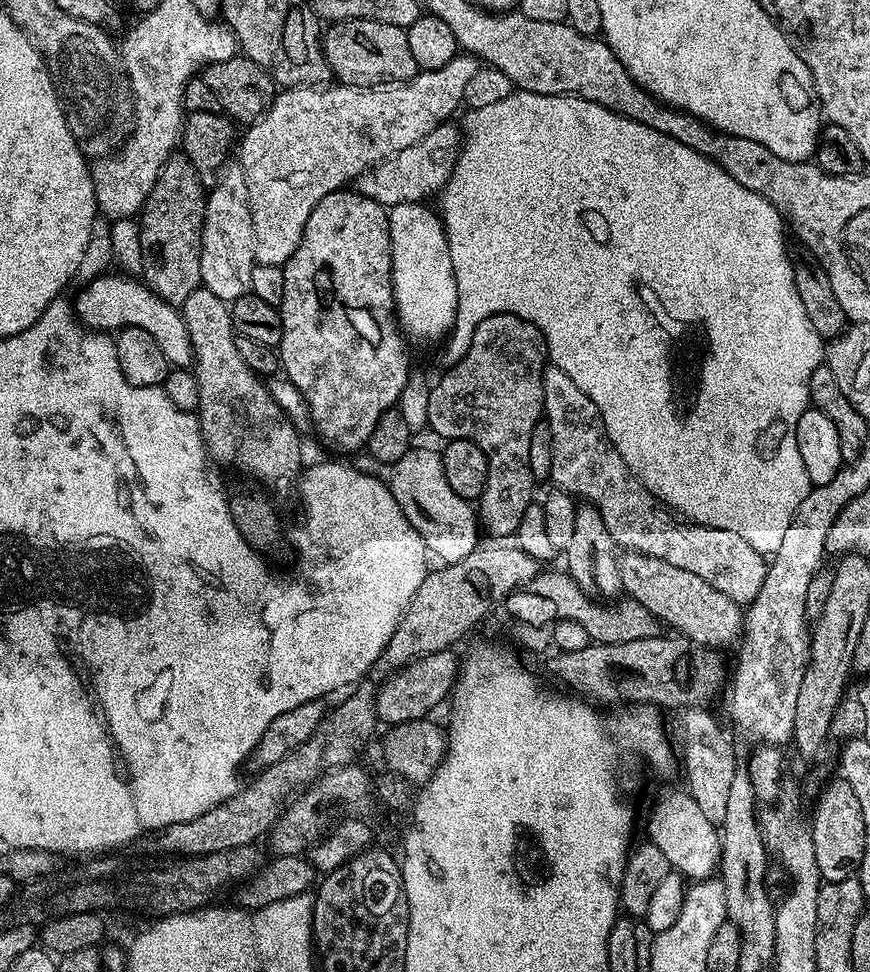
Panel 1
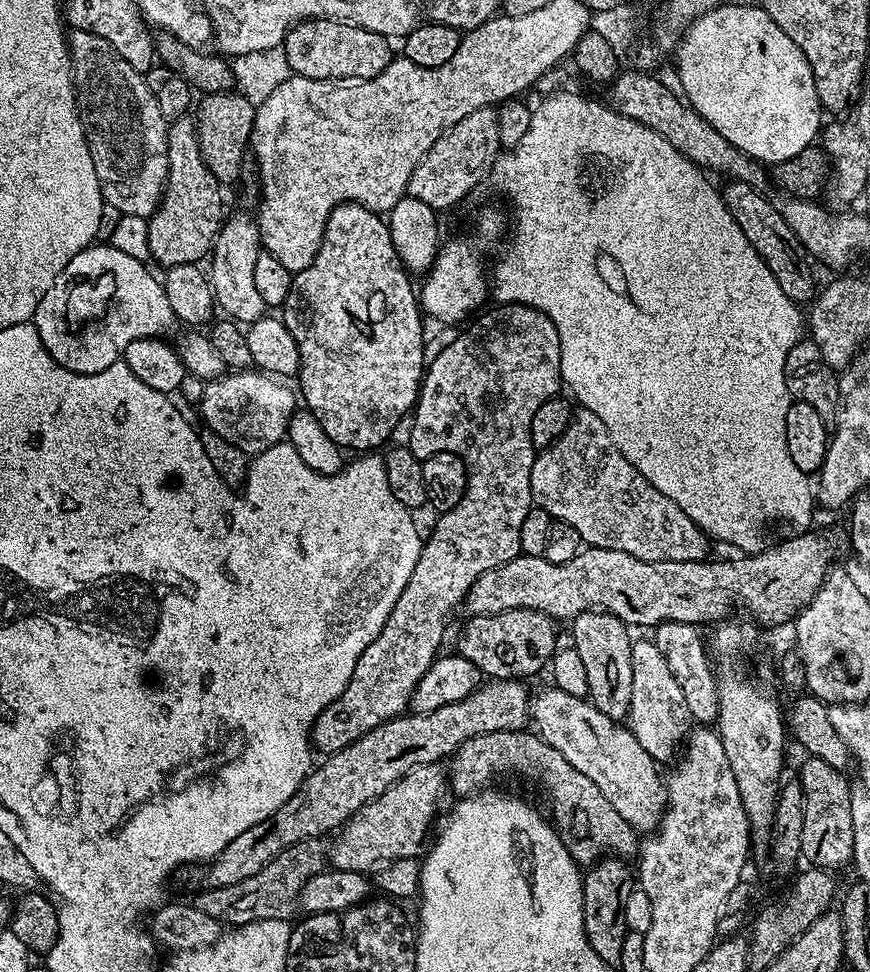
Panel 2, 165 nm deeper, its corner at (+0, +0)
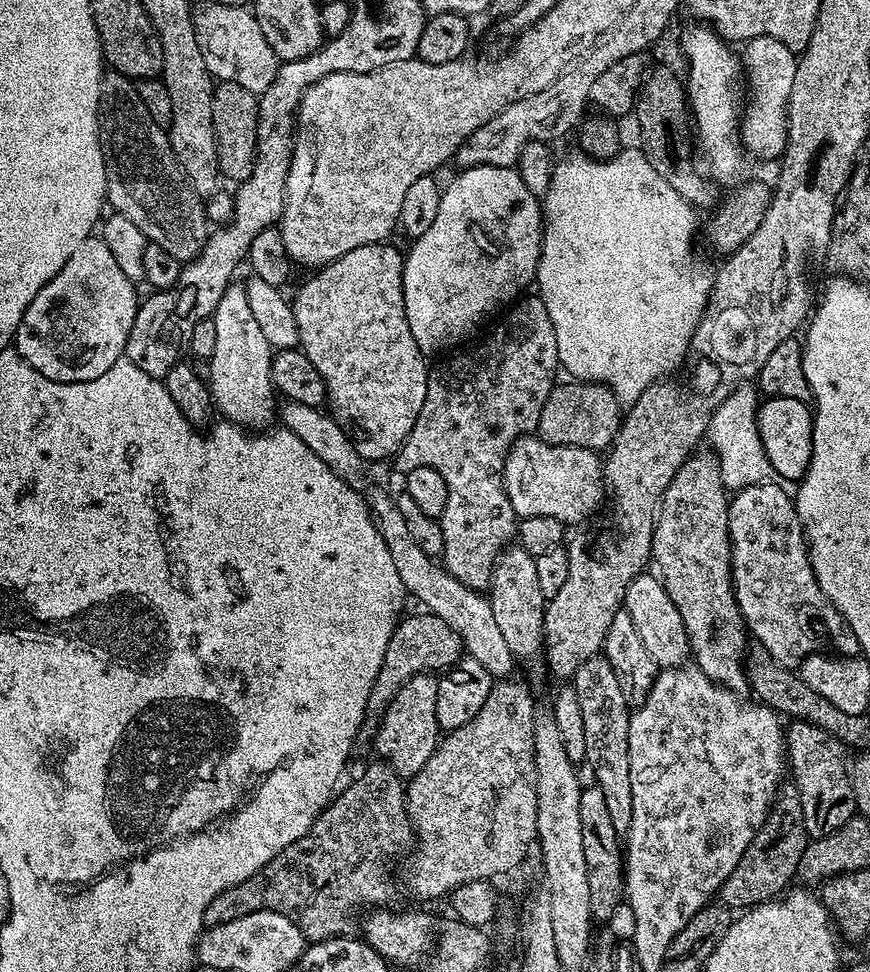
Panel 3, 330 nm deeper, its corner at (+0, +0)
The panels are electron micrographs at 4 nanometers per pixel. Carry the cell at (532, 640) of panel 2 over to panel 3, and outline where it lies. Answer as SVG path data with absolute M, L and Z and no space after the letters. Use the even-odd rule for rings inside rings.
M427 610L421 613L421 616L405 615L392 632L390 642L386 646L386 654L382 658L382 666L378 670L378 678L374 678L374 686L366 702L364 725L360 727L361 737L375 737L376 732L380 729L380 724L384 721L384 715L390 702L395 698L396 691L400 689L401 684L412 676L443 673L462 659L464 643L458 638L458 634L450 630L450 626L442 622L442 618L433 616Z

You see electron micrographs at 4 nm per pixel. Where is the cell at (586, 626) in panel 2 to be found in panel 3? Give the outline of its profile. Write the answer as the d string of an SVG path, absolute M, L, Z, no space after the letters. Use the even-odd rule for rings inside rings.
M603 655L589 657L578 666L576 675L571 677L571 687L578 694L578 707L582 710L582 727L586 730L586 754L584 755L587 767L592 767L592 776L595 787L602 790L602 798L606 798L606 814L610 814L610 826L617 837L627 837L630 828L630 818L634 812L630 798L630 754L628 753L628 718L629 705L626 703L626 688L619 675L612 669L610 662Z

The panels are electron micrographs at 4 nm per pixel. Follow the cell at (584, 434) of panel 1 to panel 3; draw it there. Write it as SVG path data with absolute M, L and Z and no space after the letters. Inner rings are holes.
M529 434L520 437L504 459L504 489L517 517L545 516L558 518L566 526L576 526L587 521L600 499L605 499L604 466L591 448L547 444Z

